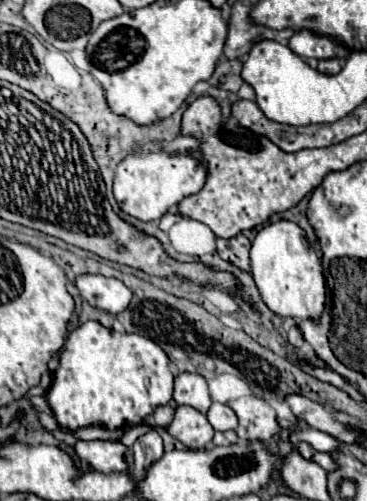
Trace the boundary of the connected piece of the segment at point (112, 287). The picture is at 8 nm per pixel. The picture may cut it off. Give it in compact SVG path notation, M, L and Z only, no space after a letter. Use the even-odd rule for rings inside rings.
M84 274L76 278L76 288L84 300L108 314L124 312L132 300L130 288L116 278Z

